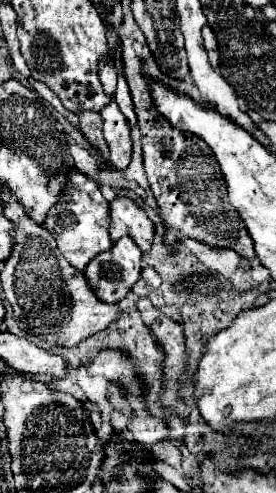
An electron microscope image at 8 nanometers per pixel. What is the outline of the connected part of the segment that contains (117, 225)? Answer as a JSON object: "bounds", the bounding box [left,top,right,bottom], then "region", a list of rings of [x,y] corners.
{"bounds":[110,196,154,252],"region":[[[118,196],[110,202],[110,236],[112,242],[118,242],[122,236],[130,236],[142,252],[152,248],[154,224],[146,212],[126,196]]]}

